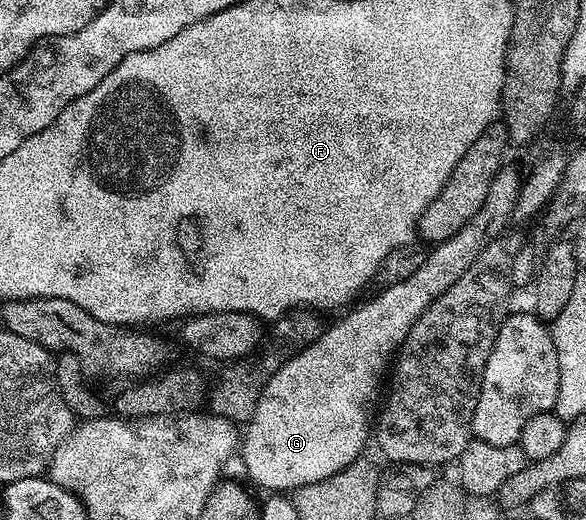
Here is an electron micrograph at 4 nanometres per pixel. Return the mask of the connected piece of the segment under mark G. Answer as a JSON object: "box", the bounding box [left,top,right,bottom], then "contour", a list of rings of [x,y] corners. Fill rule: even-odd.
{"box":[239,164,522,492],"contour":[[[512,164],[502,166],[495,180],[491,180],[479,212],[455,236],[436,243],[426,253],[423,264],[419,264],[419,272],[411,272],[402,282],[386,285],[382,294],[367,299],[362,306],[354,305],[346,318],[339,319],[330,330],[322,329],[315,344],[305,346],[265,381],[259,404],[255,404],[255,412],[239,442],[248,481],[258,482],[269,490],[265,492],[292,492],[300,486],[327,480],[327,476],[362,457],[361,449],[371,438],[369,405],[373,393],[380,388],[381,377],[386,377],[407,332],[411,332],[425,309],[475,264],[479,252],[510,228],[522,189],[522,172]]]}

